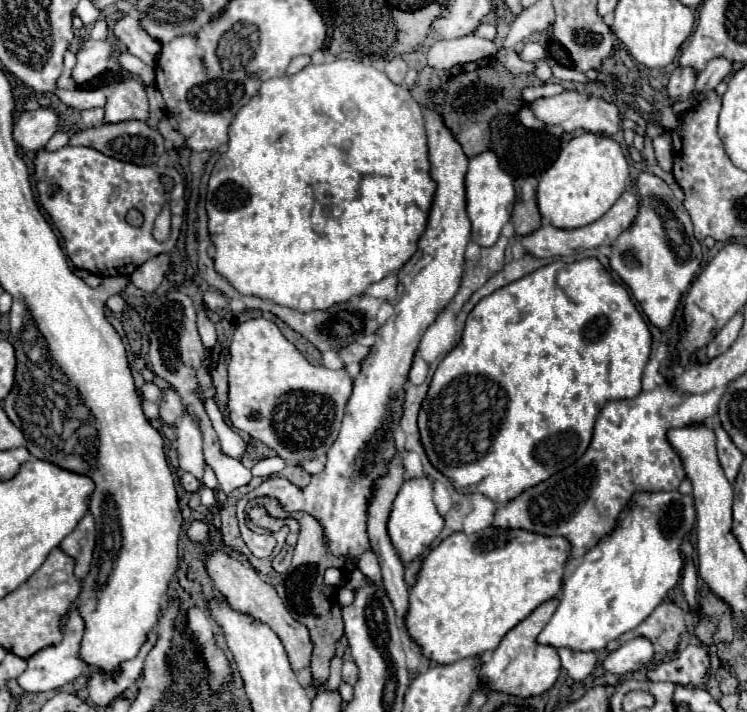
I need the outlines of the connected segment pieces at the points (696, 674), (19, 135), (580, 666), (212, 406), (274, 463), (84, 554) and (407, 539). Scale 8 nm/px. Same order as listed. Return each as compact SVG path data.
M687 646L675 658L665 658L655 654L659 666L649 672L649 680L673 682L679 686L701 686L707 682L709 674L709 656L703 646Z
M39 108L33 112L23 112L17 118L17 122L13 124L13 138L19 148L35 152L49 142L57 128L59 128L57 114L53 110Z
M561 648L557 650L557 654L561 658L561 668L565 668L575 682L583 682L593 672L597 662L595 652L573 652L573 650Z
M211 398L211 400L207 400L205 410L207 410L209 420L211 420L211 424L213 424L213 428L215 428L217 436L219 436L221 450L223 450L227 456L231 456L231 458L241 458L241 456L245 454L247 442L245 442L245 440L243 440L235 430L231 430L231 428L223 422L221 412L219 412L217 404L213 402L213 398Z
M275 456L275 458L265 458L265 460L257 462L251 472L253 472L255 476L269 478L269 476L273 476L273 474L279 474L285 466L287 466L287 462L285 462L283 458L279 458L279 456Z
M87 512L75 526L75 530L61 542L61 550L77 560L75 574L79 580L83 580L89 570L93 548L95 548L95 522L91 512Z
M417 478L417 480L407 480L401 490L397 492L397 498L393 500L393 508L389 514L387 522L387 532L391 538L393 548L397 550L401 562L413 562L417 560L429 546L431 542L439 536L443 530L443 518L437 512L433 504L433 484L429 478Z

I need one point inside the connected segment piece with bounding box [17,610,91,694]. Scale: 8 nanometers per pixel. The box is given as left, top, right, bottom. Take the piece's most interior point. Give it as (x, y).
(50, 668)

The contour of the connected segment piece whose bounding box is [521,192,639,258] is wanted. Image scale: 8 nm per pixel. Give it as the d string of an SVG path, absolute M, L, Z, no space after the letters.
M623 192L621 198L611 206L611 210L603 218L599 218L597 222L591 222L591 224L587 224L583 228L575 228L575 230L559 230L559 228L553 228L551 224L547 224L547 226L541 226L539 230L535 230L533 234L525 236L521 242L531 256L539 256L539 258L573 256L573 254L579 254L587 248L595 248L595 246L603 246L603 244L609 246L621 232L625 232L631 226L631 220L637 216L637 210L639 210L637 194Z

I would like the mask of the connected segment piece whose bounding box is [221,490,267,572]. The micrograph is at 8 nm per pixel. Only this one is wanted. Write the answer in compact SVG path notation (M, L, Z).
M241 490L235 492L235 494L231 494L231 496L227 496L227 502L225 502L223 510L221 510L223 542L225 542L229 548L233 548L235 552L241 552L241 554L251 562L253 568L257 568L257 570L261 570L261 572L267 572L267 570L263 570L263 568L259 568L259 566L255 564L255 556L245 548L245 544L243 544L243 540L241 540L239 526L237 526L237 516L235 516L235 504L237 504L237 500L239 500L241 496L243 496Z

